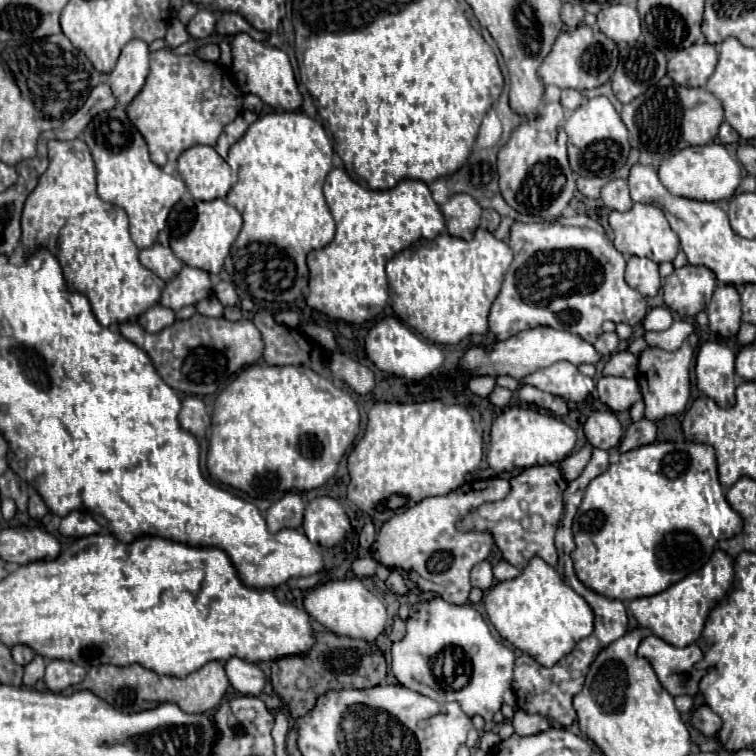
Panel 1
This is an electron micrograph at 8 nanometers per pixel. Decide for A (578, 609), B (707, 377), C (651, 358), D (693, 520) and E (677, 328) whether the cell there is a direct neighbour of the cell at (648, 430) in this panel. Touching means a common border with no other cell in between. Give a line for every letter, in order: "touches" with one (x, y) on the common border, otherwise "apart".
A: apart
B: apart
C: touches (650, 419)
D: touches (637, 447)
E: apart

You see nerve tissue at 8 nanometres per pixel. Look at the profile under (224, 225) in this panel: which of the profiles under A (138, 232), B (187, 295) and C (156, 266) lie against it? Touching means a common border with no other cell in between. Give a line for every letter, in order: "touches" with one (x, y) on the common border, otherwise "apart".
A: touches (173, 207)
B: touches (199, 269)
C: touches (176, 255)

